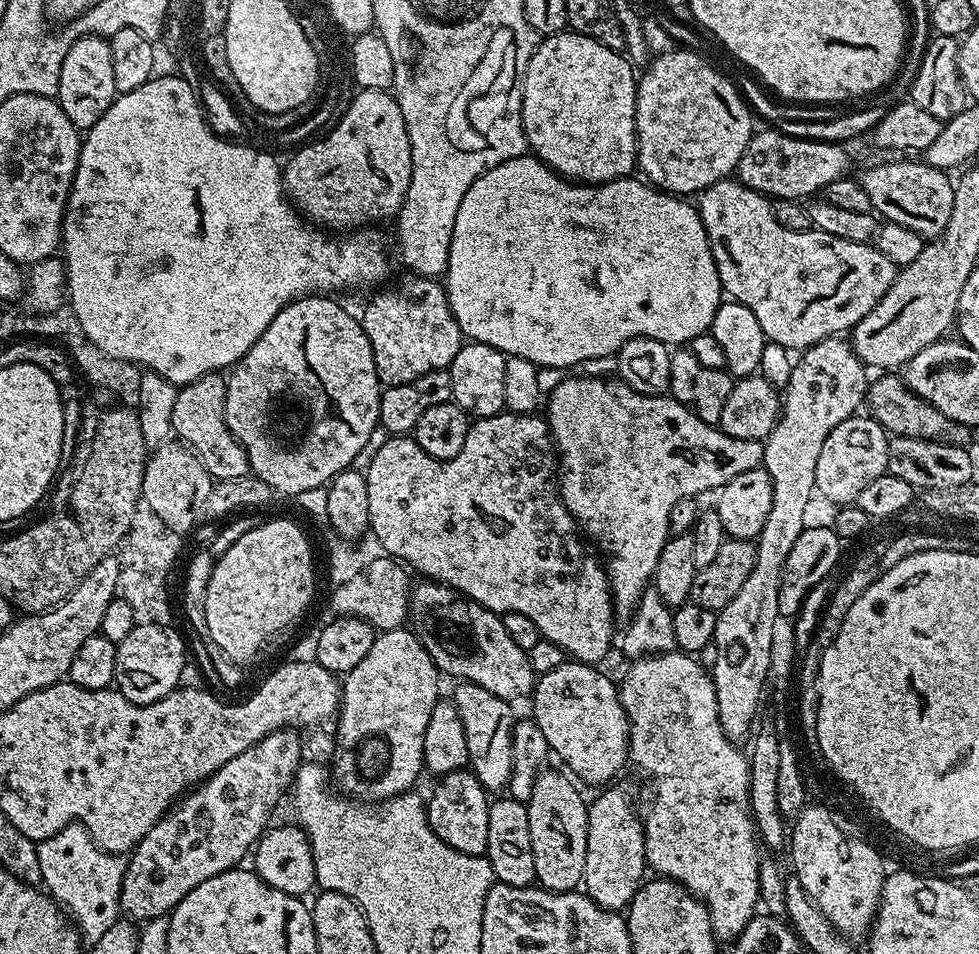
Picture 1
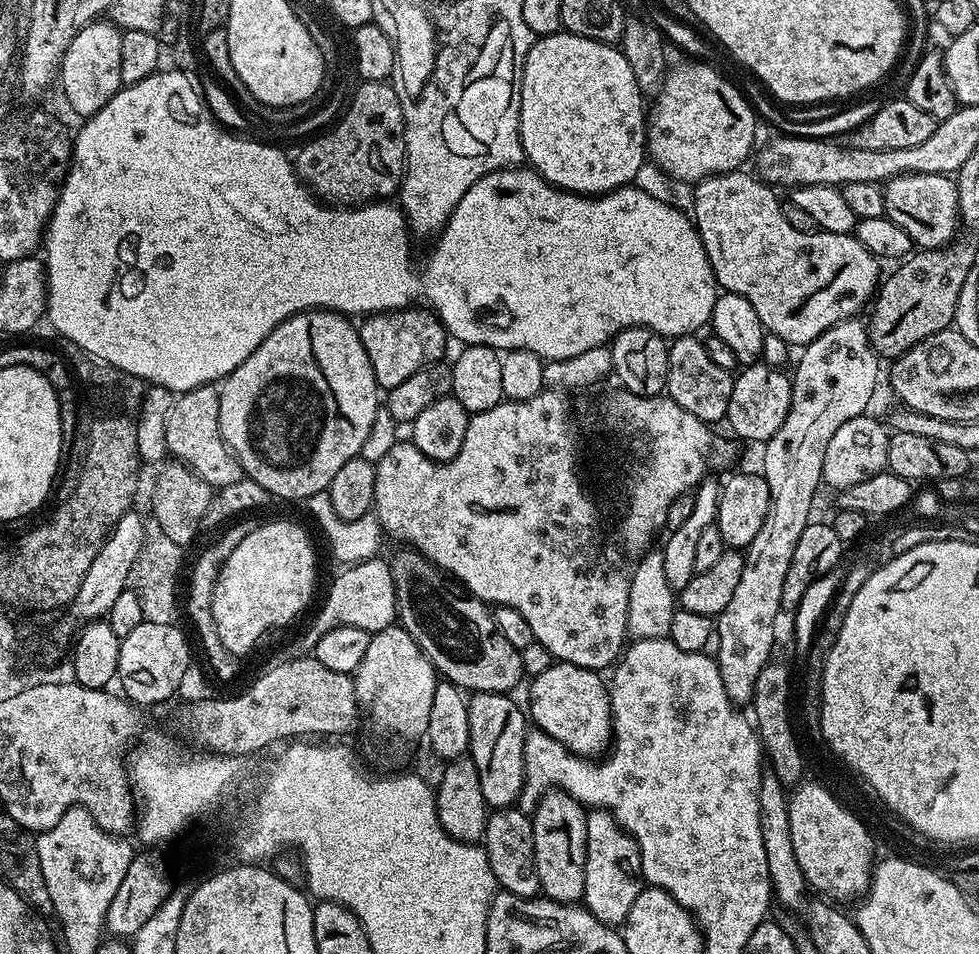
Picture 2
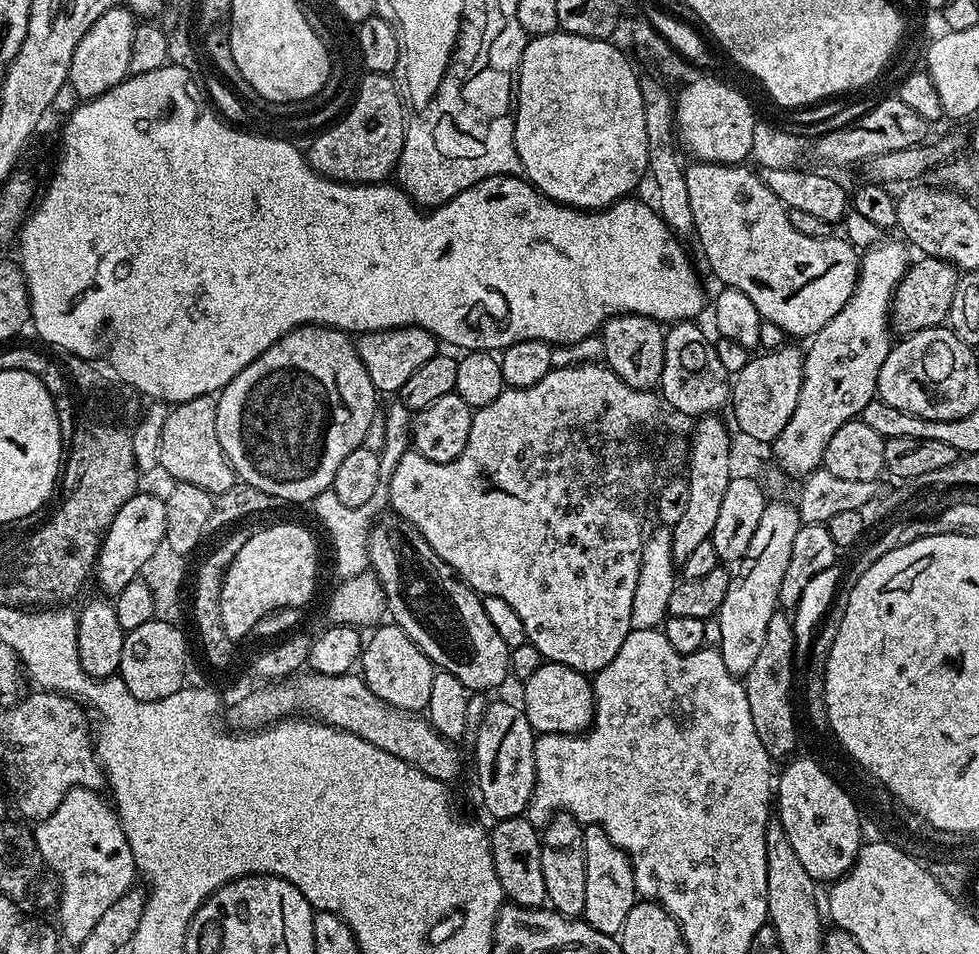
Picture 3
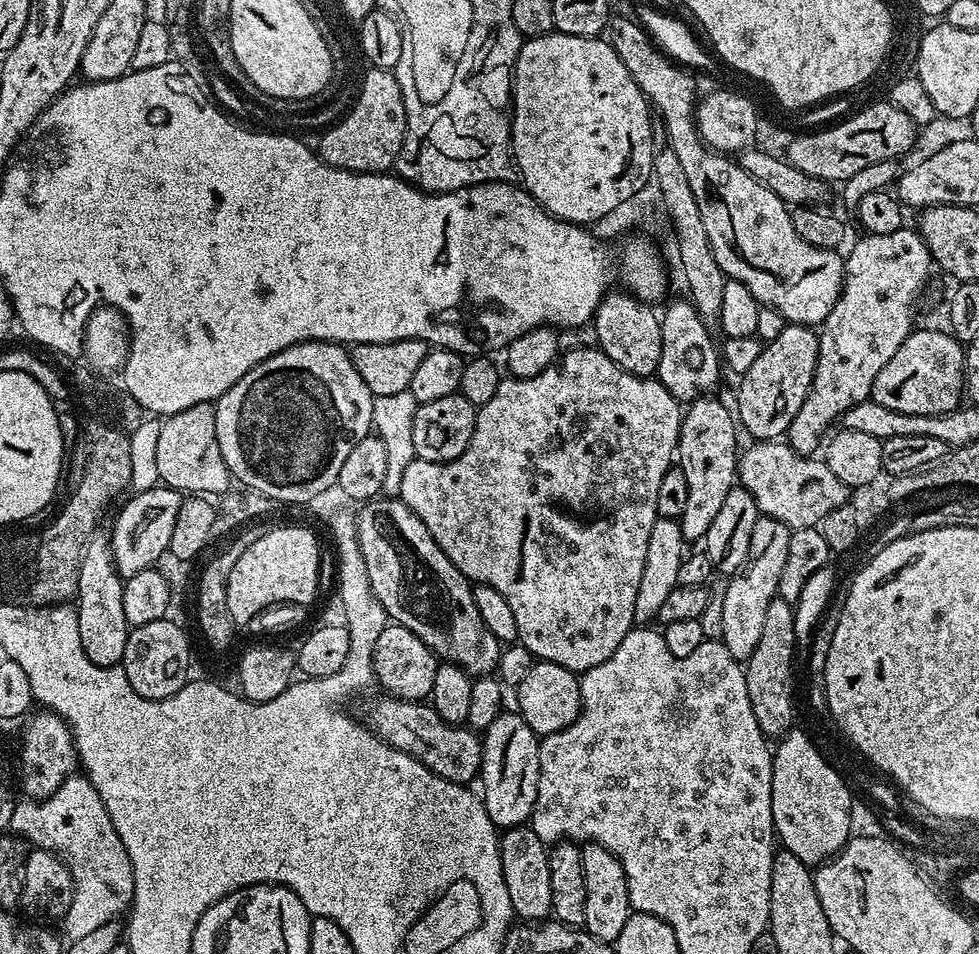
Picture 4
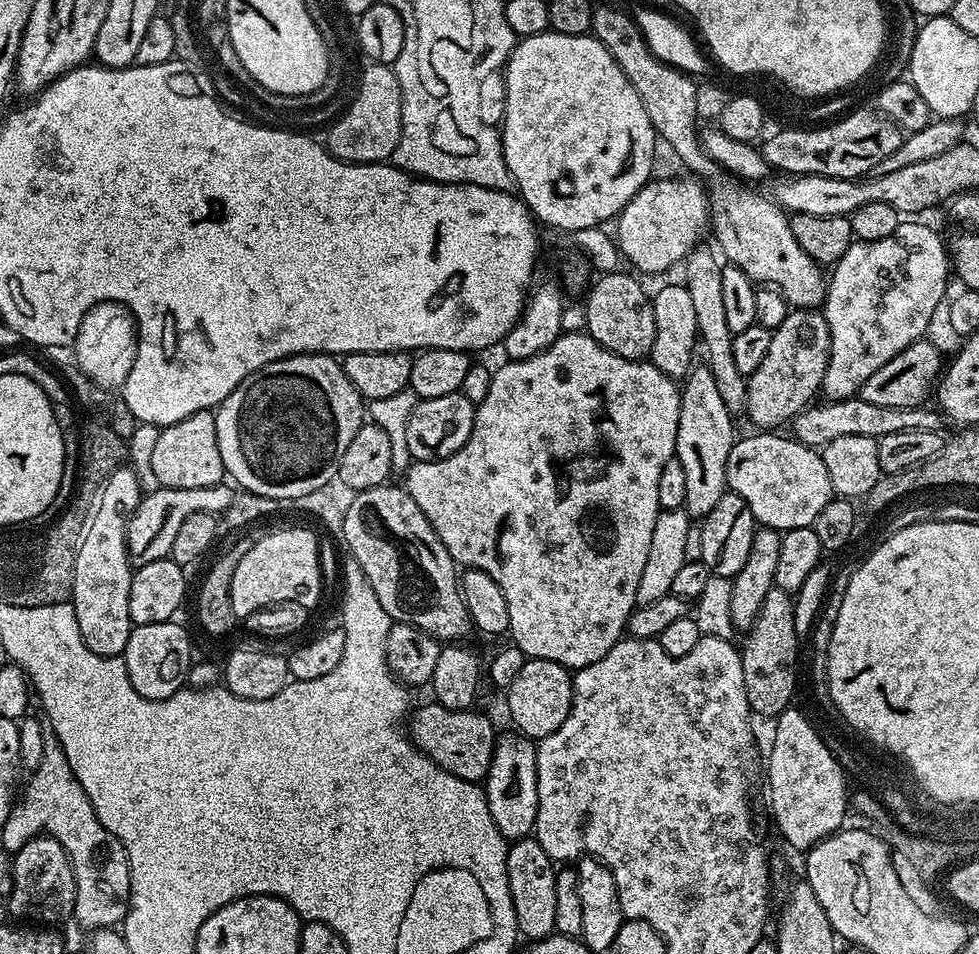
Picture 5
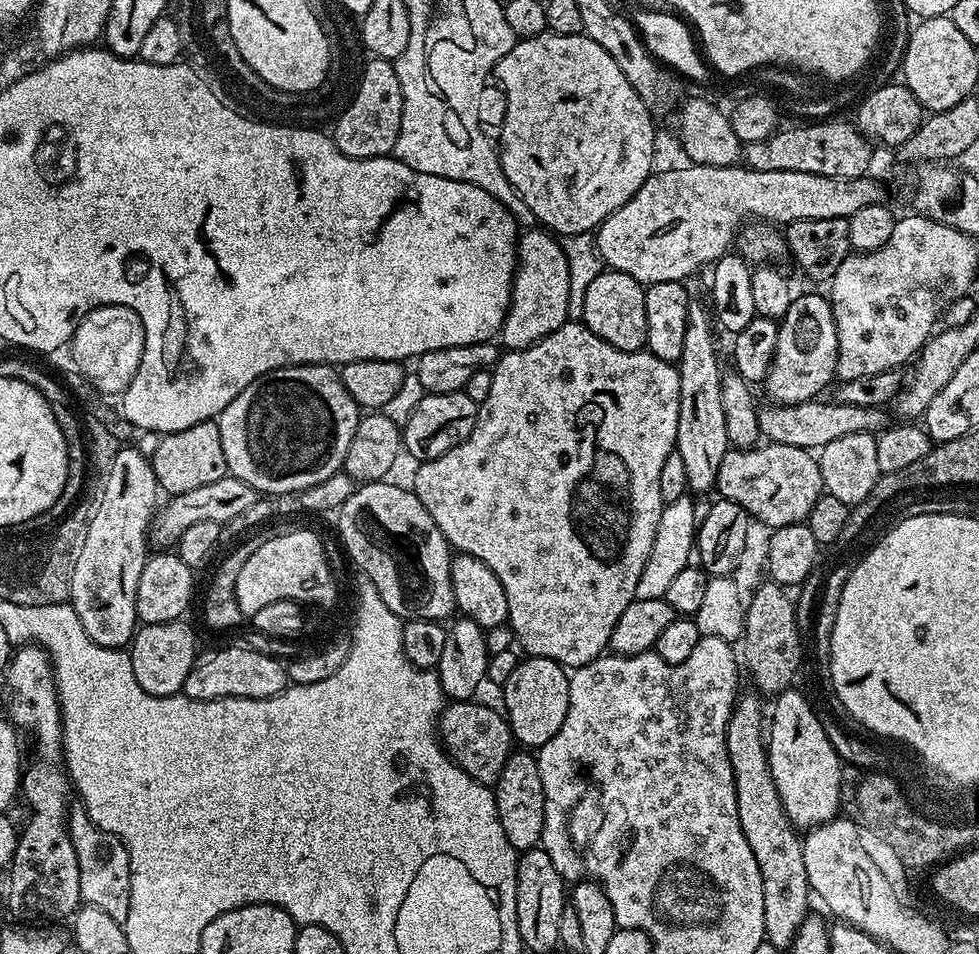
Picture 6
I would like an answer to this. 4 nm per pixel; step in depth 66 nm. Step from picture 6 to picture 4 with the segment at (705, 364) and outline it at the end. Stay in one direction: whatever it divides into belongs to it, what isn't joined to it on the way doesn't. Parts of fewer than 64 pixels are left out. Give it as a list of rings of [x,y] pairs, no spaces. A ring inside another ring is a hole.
[[[715,395],[701,396],[683,409],[680,417],[680,442],[678,445],[678,466],[686,474],[686,510],[682,510],[678,521],[685,541],[703,541],[710,522],[726,499],[726,494],[738,480],[738,447],[736,432],[738,420],[733,409],[728,408]]]

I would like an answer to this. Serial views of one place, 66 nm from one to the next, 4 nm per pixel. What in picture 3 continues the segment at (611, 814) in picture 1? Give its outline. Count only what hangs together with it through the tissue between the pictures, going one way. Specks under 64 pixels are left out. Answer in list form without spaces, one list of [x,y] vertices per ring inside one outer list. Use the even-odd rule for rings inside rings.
[[[589,824],[584,830],[586,850],[586,906],[584,919],[594,930],[607,936],[619,937],[626,922],[626,914],[638,902],[632,859],[606,835],[597,824]]]

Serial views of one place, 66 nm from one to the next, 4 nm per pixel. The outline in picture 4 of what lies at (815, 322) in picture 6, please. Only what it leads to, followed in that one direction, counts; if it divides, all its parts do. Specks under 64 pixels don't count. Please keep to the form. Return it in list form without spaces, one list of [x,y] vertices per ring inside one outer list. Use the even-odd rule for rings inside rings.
[[[785,323],[782,334],[767,341],[761,347],[754,366],[739,377],[734,412],[739,427],[743,431],[745,428],[753,441],[779,441],[787,433],[790,422],[794,422],[794,414],[798,414],[798,410],[802,410],[802,402],[806,402],[818,362],[819,345],[820,338],[815,327]]]

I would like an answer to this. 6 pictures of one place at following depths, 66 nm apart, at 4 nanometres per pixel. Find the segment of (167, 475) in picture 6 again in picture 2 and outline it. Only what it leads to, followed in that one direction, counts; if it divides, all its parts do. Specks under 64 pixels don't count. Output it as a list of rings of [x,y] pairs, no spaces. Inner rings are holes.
[[[203,384],[189,392],[179,393],[173,402],[173,408],[166,420],[165,440],[168,452],[179,463],[184,464],[202,482],[206,482],[213,490],[233,485],[244,478],[244,471],[238,458],[228,448],[222,438],[222,430],[218,422],[220,409],[220,390],[216,384]]]

